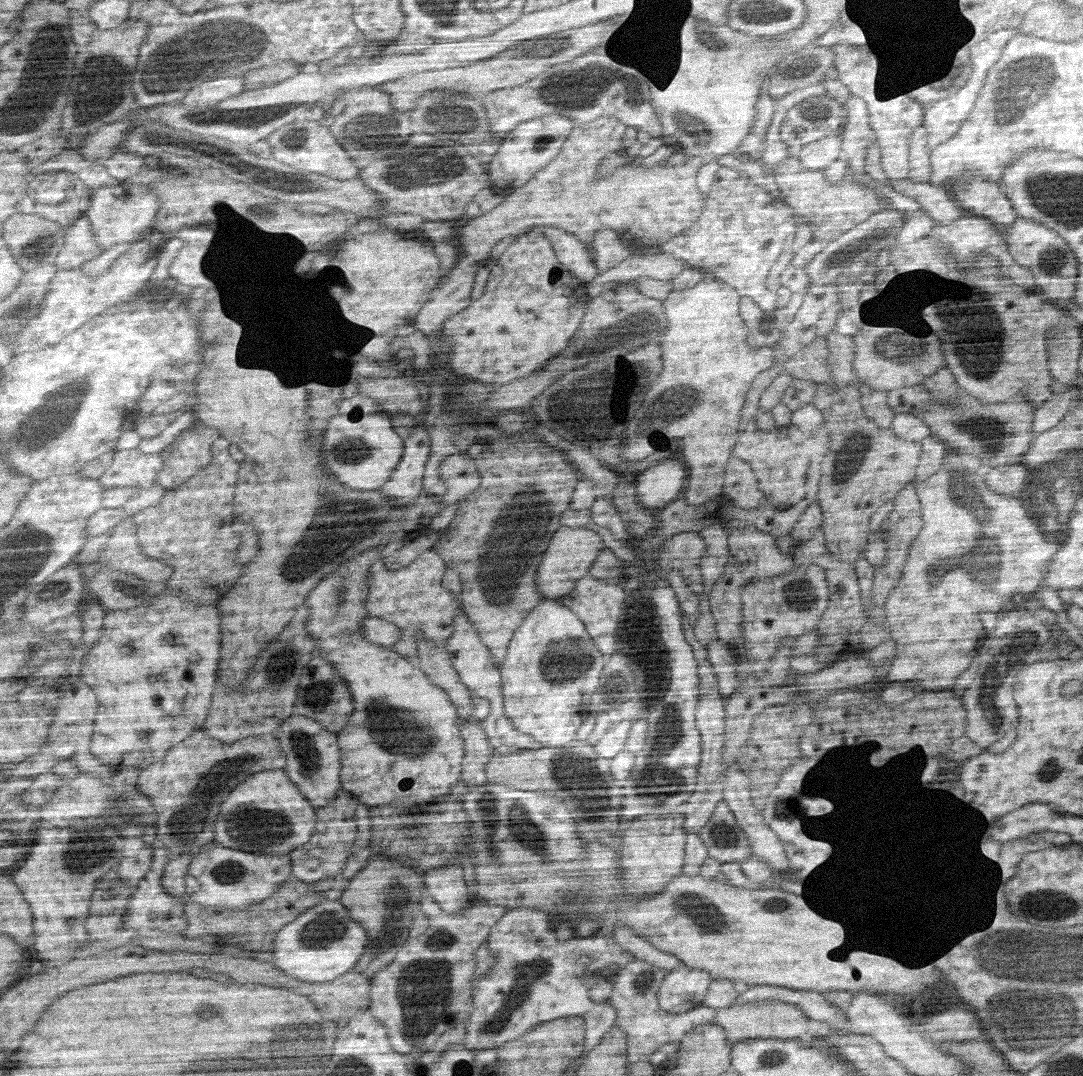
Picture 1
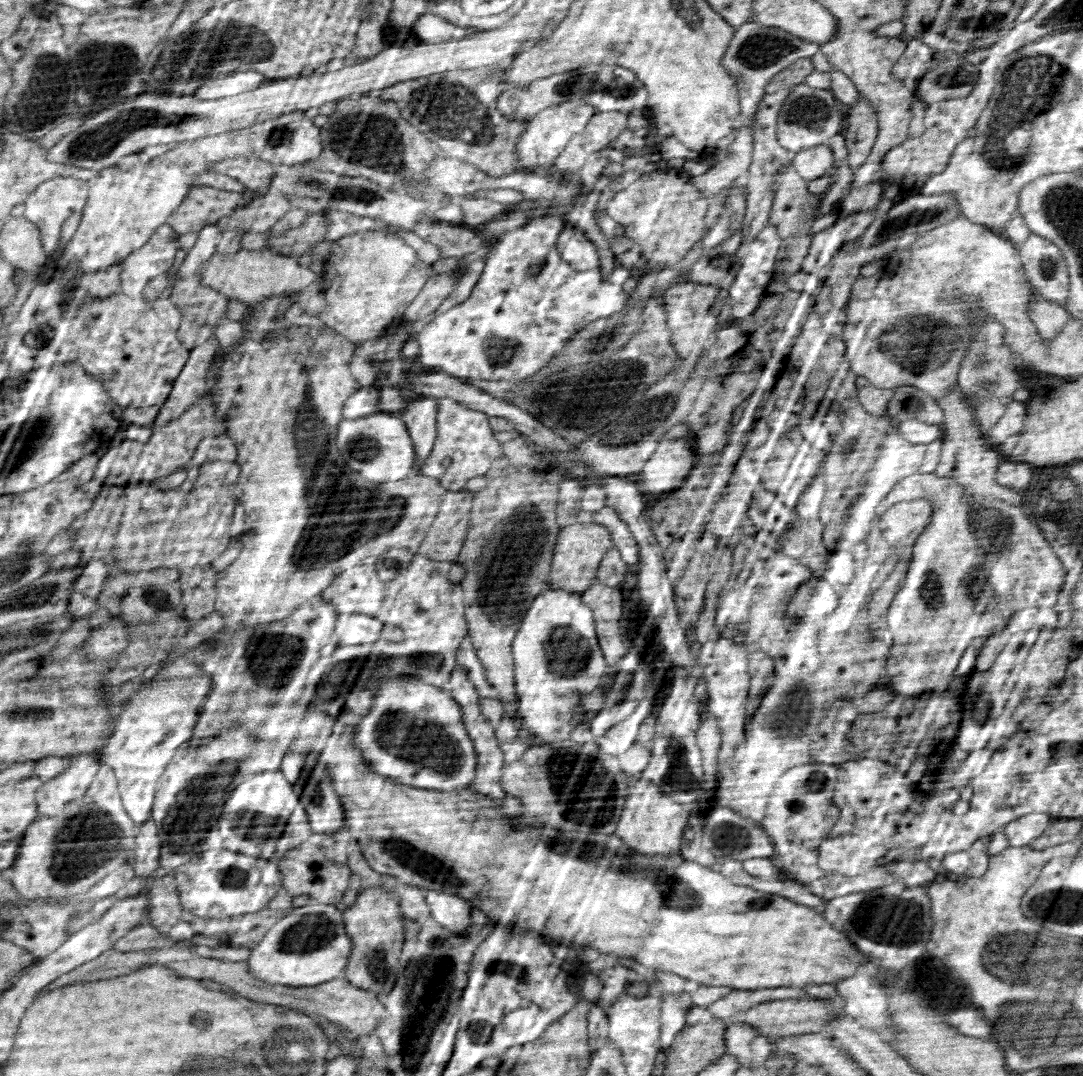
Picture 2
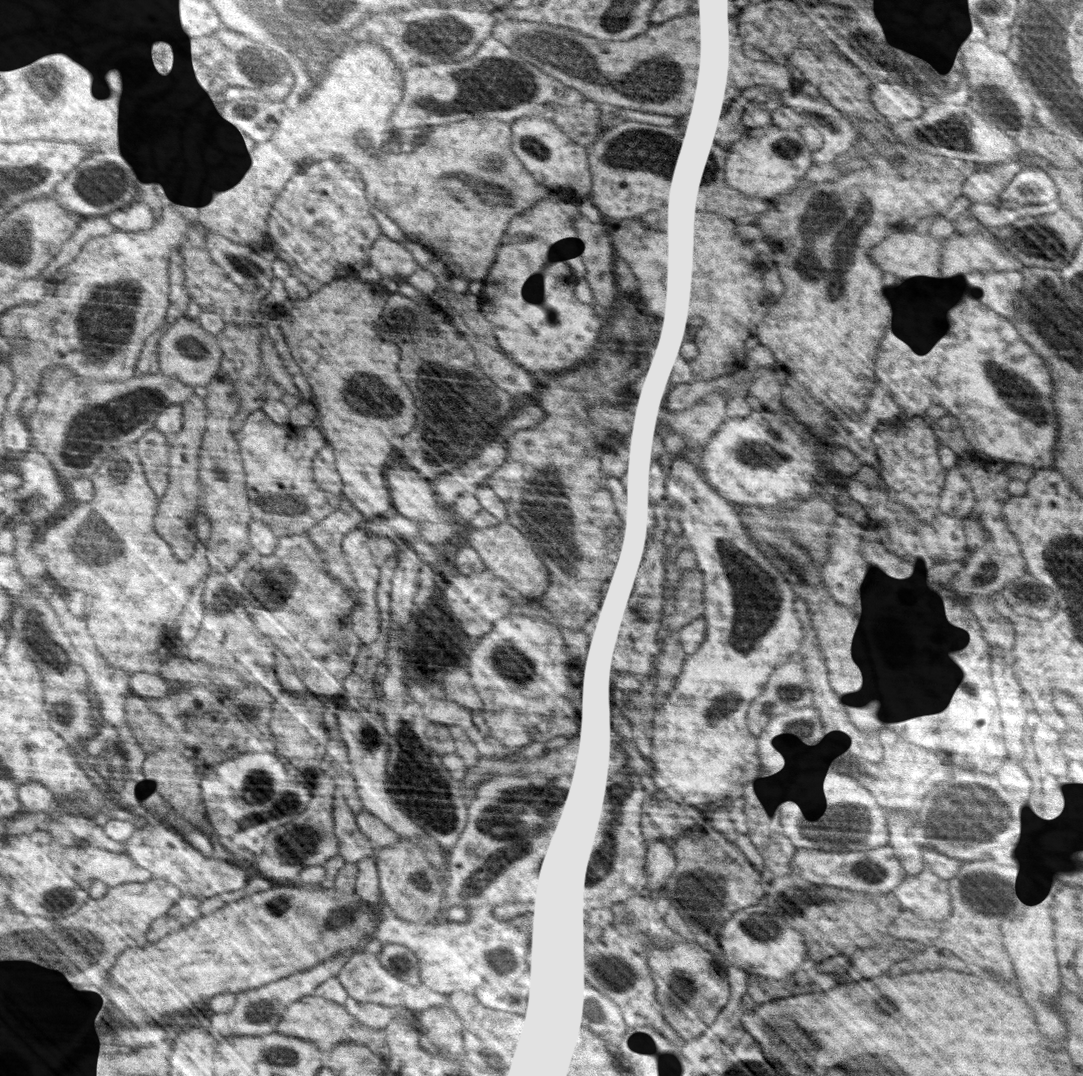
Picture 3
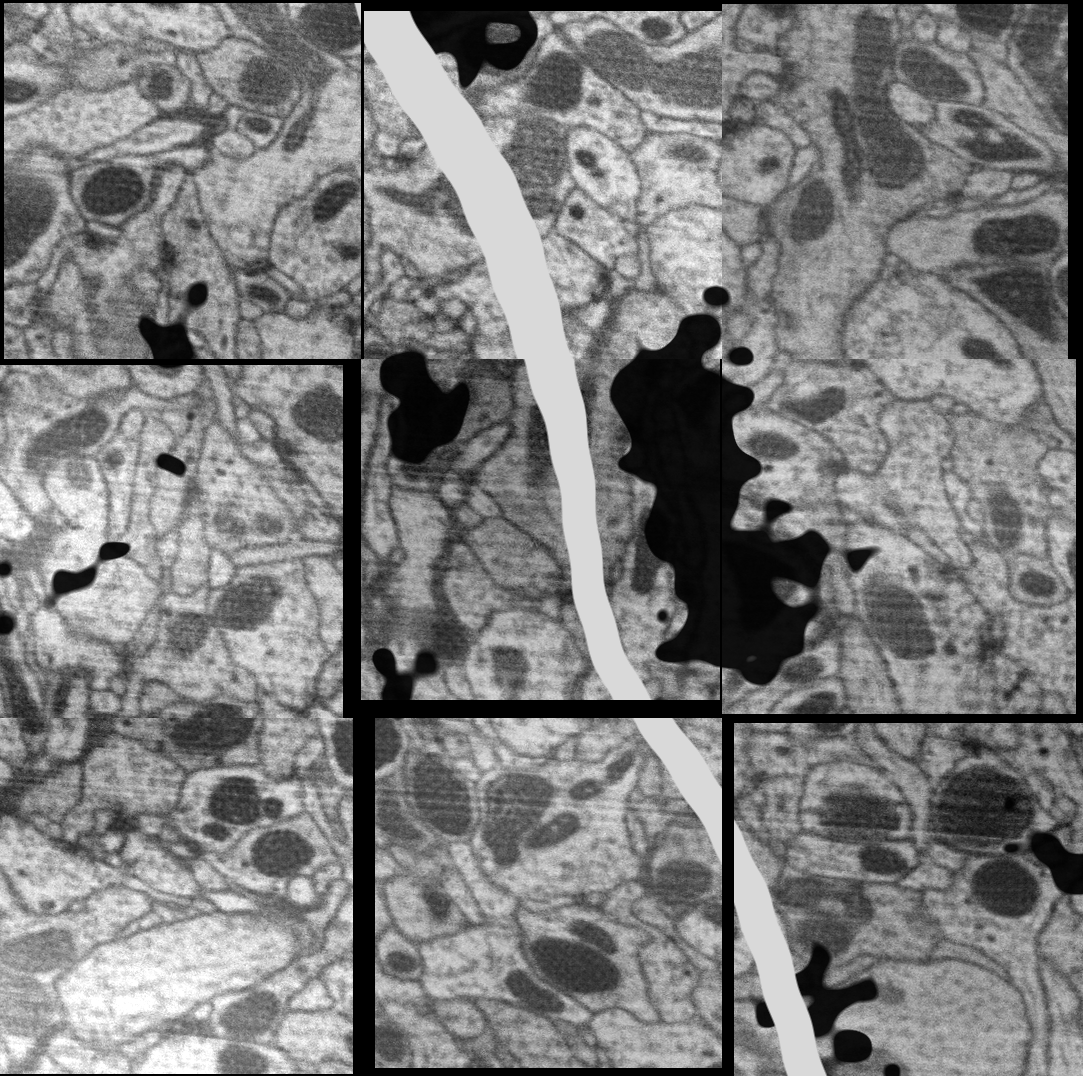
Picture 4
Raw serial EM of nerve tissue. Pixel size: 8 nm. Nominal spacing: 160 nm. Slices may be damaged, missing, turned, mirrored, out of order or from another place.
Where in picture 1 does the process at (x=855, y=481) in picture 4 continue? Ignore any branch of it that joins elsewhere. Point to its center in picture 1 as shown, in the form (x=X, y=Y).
(x=190, y=452)

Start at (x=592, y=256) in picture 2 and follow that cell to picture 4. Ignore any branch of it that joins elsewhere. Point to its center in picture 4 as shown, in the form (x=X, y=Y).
(x=600, y=234)

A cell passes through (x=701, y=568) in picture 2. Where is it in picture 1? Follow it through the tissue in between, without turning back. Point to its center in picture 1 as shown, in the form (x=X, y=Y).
(x=683, y=552)

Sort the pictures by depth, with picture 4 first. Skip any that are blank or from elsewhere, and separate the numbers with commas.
4, 3, 1, 2

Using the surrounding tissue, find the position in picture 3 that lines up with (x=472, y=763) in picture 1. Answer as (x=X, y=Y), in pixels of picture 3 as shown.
(x=625, y=765)

